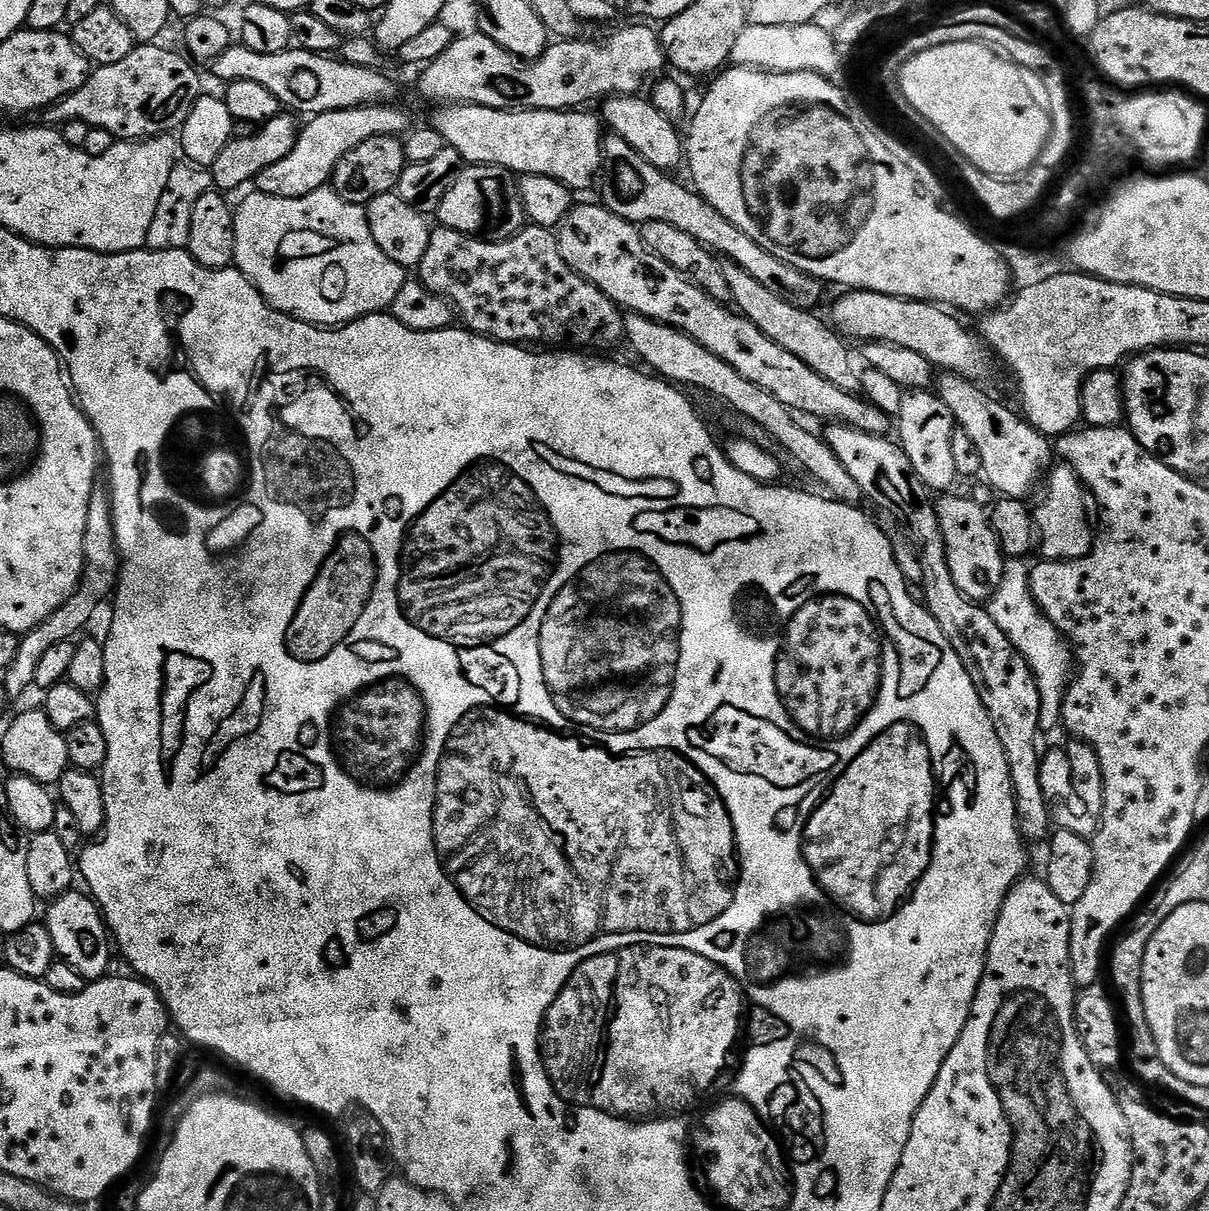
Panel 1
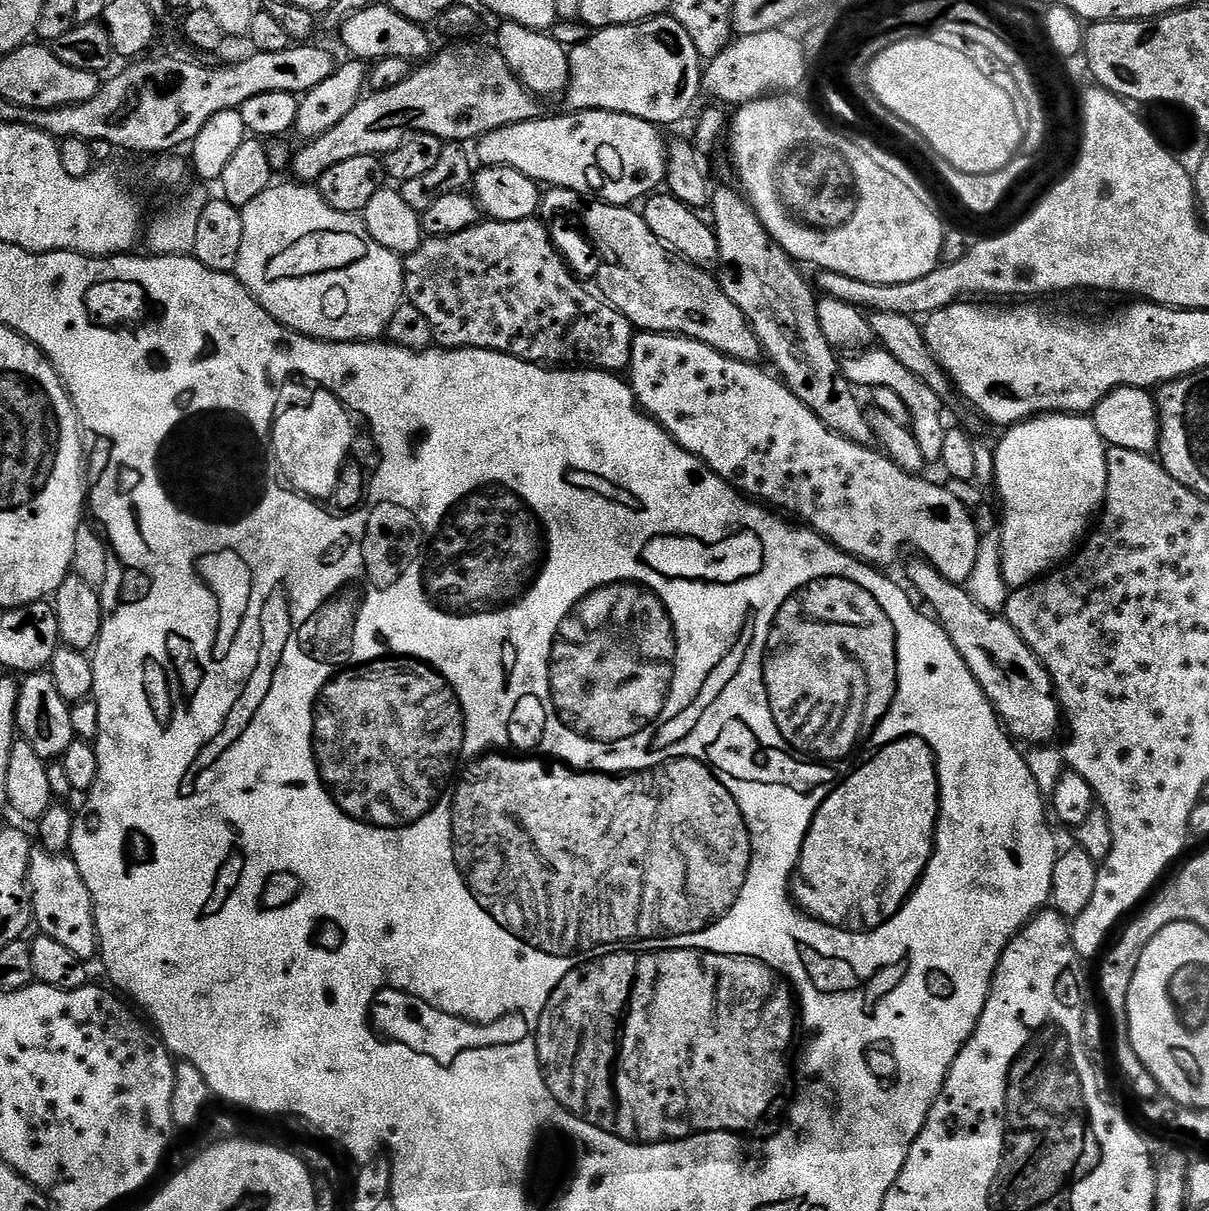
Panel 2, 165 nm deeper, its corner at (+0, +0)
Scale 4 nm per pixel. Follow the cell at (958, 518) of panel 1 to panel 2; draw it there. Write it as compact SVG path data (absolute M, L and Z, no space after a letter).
M640 330L632 338L632 353L626 369L626 376L632 385L632 392L636 396L636 402L643 408L645 414L662 425L678 442L678 446L682 446L690 454L694 454L706 467L714 470L714 474L718 474L745 497L755 498L773 509L785 508L789 512L789 514L787 513L789 517L797 516L797 518L792 518L799 521L801 525L811 528L812 531L817 532L824 539L829 540L835 548L840 548L847 556L855 556L856 559L864 561L865 564L885 566L884 564L890 563L904 547L913 548L916 551L913 553L919 554L928 563L933 564L947 580L961 586L967 585L980 549L981 534L976 528L973 513L964 509L963 502L954 493L947 492L946 489L939 488L938 485L931 484L928 480L920 480L924 478L919 475L904 472L889 456L884 455L875 447L855 444L846 437L831 432L783 382L777 379L771 371L768 372L763 372L760 366L756 364L747 364L741 360L724 356L721 352L714 351L713 348L706 346L702 342L691 340L689 336L673 336L662 332Z

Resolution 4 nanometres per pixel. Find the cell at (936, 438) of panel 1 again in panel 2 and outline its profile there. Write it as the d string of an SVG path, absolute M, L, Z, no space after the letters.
M873 346L867 350L853 351L845 356L848 357L843 357L842 367L848 383L857 389L889 388L894 390L894 394L898 394L898 398L902 398L902 402L906 402L906 410L912 419L910 427L914 438L918 438L922 458L926 462L939 461L942 454L942 441L946 438L945 401L938 394L934 394L934 390L930 390L930 386L926 386L926 382L922 382L922 378L910 374L910 370L906 370L906 366L902 366L902 362L898 362L898 358L894 358L894 354L890 354L885 348Z

